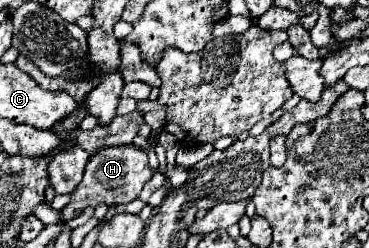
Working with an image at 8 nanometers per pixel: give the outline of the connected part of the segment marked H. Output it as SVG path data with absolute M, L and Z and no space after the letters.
M110 146L110 148L100 148L88 158L82 182L70 192L70 204L66 204L58 214L64 222L72 220L78 210L84 210L88 206L98 206L98 204L126 204L138 198L144 182L152 178L152 170L148 166L148 156L144 150L136 146Z

